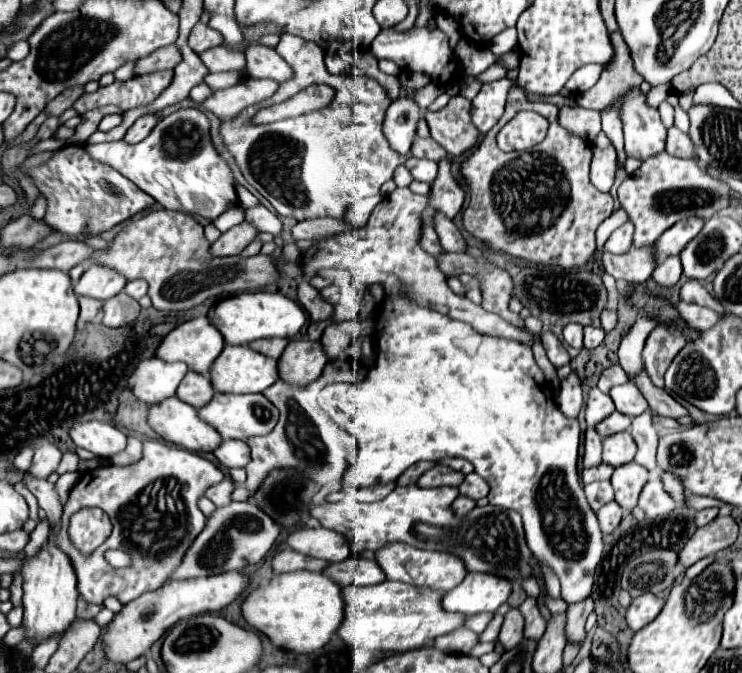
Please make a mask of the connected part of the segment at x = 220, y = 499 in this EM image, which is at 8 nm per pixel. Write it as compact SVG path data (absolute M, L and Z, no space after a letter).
M225 478L223 482L211 486L205 496L207 496L215 506L227 506L227 504L231 502L231 492L233 492L233 488L235 488L235 486L233 486L233 480L231 480L231 478Z

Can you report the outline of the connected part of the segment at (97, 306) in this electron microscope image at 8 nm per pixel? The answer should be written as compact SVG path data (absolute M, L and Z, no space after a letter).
M79 296L79 304L81 304L81 316L79 316L81 322L91 322L91 320L95 320L95 316L97 316L97 314L101 312L101 308L103 308L103 302L97 300L97 298Z

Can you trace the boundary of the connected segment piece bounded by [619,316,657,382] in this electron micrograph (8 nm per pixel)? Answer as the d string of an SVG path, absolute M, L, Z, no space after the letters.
M639 316L637 322L629 328L629 332L623 336L619 346L619 366L627 372L629 380L633 382L637 374L643 370L643 346L649 336L649 332L657 326L655 316Z

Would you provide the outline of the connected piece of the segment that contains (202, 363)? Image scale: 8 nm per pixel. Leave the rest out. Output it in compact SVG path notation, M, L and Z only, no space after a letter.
M199 316L171 330L157 346L155 356L165 358L165 362L181 360L189 370L207 376L223 346L221 332L205 316Z

